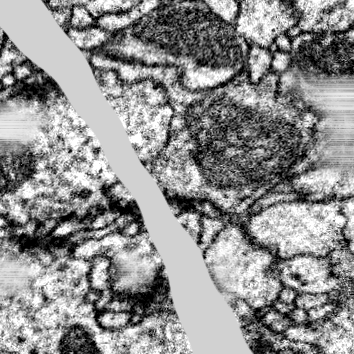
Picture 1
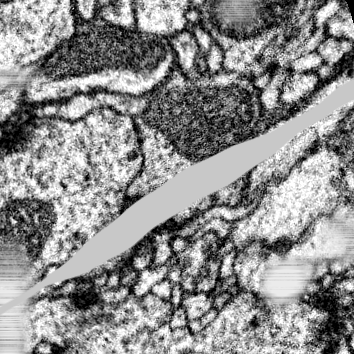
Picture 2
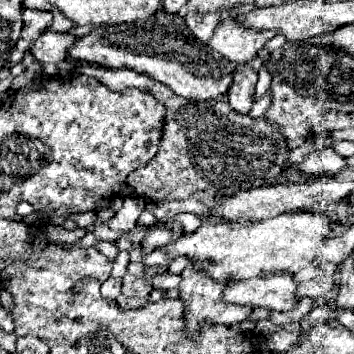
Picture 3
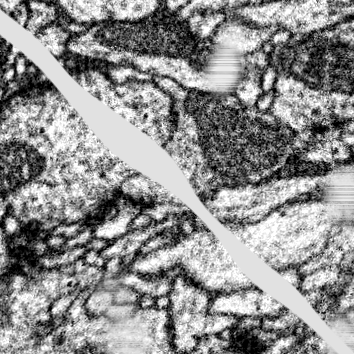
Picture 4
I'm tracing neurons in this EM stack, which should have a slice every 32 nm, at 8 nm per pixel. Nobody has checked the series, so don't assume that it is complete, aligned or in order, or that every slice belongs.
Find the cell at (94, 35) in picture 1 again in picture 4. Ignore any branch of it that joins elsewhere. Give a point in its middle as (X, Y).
(52, 41)

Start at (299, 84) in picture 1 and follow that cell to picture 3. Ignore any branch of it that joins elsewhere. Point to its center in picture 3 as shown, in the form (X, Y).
(333, 77)

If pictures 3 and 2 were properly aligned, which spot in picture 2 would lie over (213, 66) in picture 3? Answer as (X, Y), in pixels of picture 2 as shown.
(151, 50)

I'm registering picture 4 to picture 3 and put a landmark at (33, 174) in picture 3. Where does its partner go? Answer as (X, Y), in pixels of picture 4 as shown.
(23, 185)

